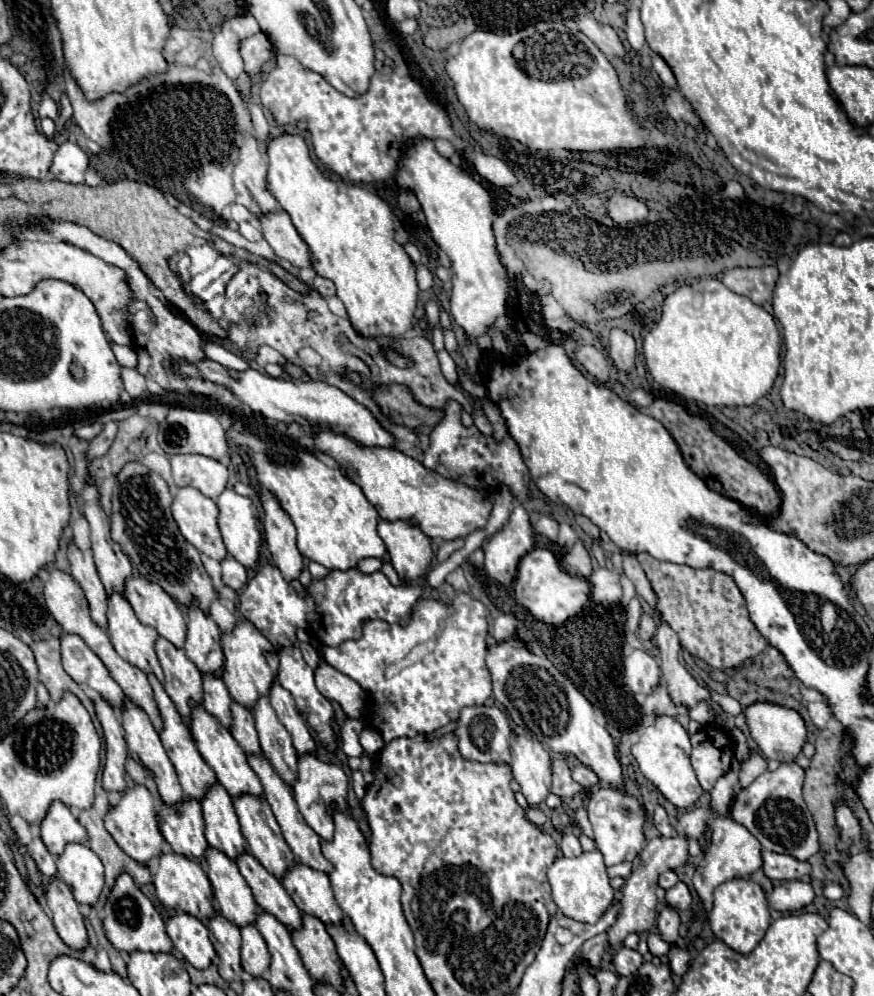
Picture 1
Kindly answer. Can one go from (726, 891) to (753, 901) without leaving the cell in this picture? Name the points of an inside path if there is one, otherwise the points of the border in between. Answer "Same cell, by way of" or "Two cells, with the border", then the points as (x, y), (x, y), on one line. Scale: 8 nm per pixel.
Same cell, by way of (729, 907)

